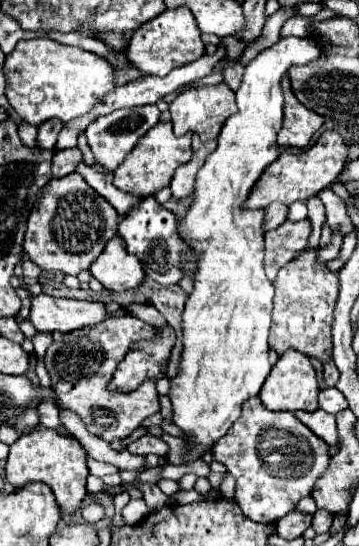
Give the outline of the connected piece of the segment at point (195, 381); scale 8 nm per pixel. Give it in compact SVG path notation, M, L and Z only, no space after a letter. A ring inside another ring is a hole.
M282 38L274 46L260 52L248 66L244 82L236 92L238 114L230 116L218 136L218 148L196 174L194 202L186 216L178 220L176 230L182 240L190 244L196 254L194 290L186 298L182 310L182 354L178 374L170 378L168 398L172 402L172 422L182 430L188 444L182 464L202 458L220 440L232 424L240 418L242 406L252 396L258 396L272 366L268 362L268 328L272 324L272 298L274 286L264 274L264 210L242 210L254 184L268 164L278 158L276 134L282 128L284 96L280 88L282 76L294 64L308 64L322 54L318 38Z

